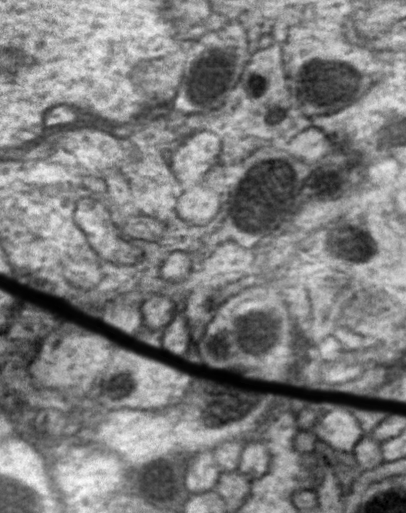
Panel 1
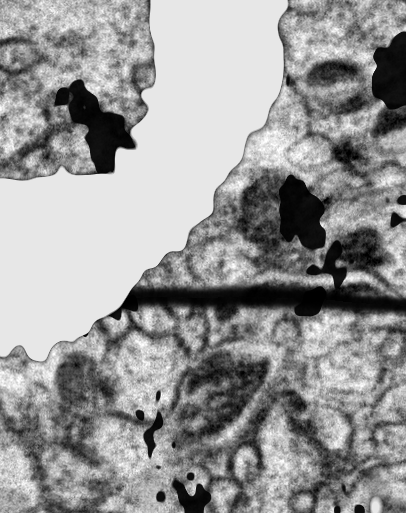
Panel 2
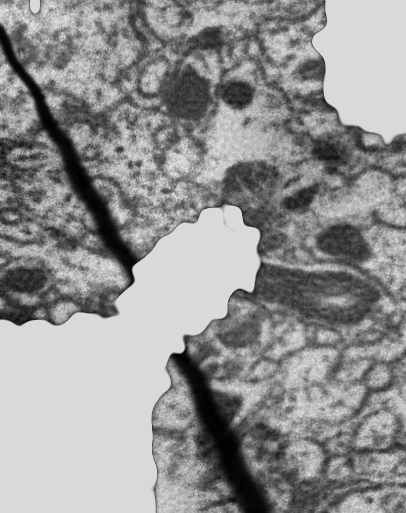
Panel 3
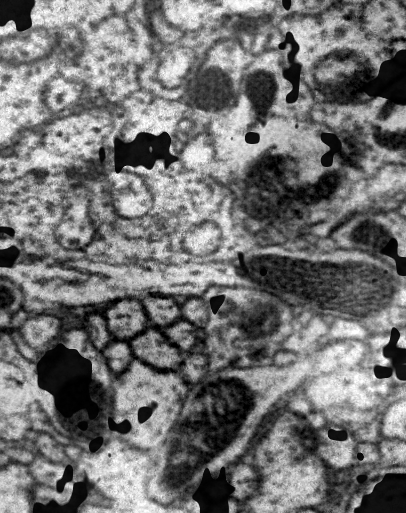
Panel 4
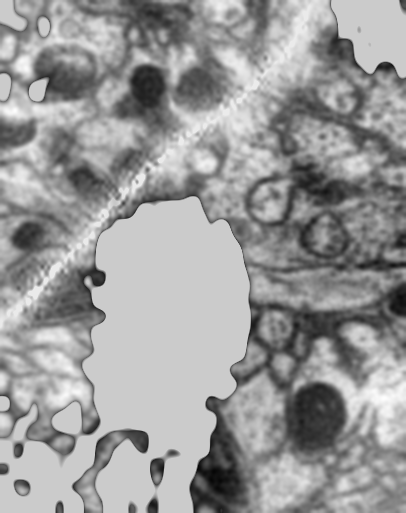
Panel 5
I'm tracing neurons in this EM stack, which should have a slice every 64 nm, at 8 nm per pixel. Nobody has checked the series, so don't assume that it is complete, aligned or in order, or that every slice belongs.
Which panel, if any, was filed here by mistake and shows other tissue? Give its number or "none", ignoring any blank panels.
none

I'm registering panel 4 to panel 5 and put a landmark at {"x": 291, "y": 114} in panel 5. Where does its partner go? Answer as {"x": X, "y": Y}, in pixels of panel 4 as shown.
{"x": 109, "y": 109}

